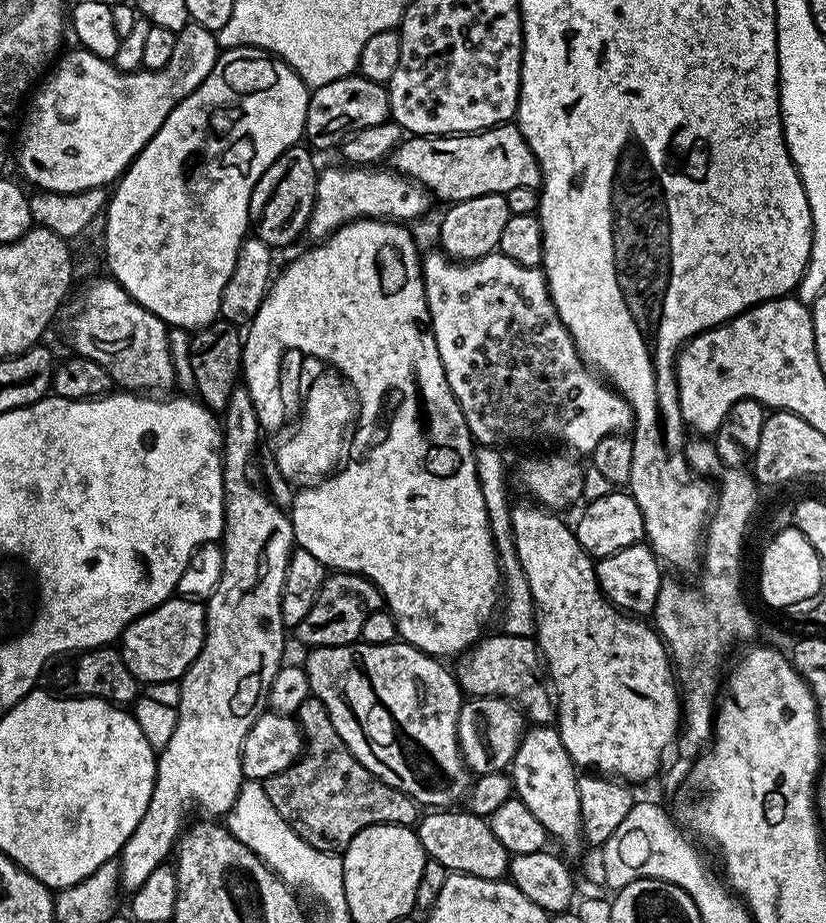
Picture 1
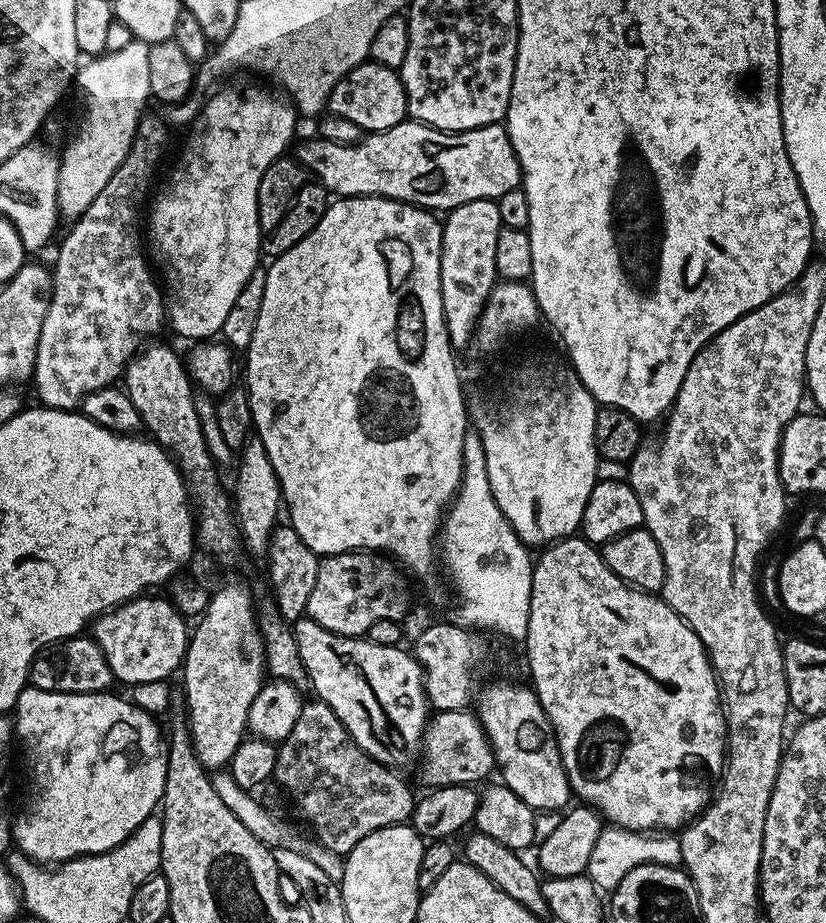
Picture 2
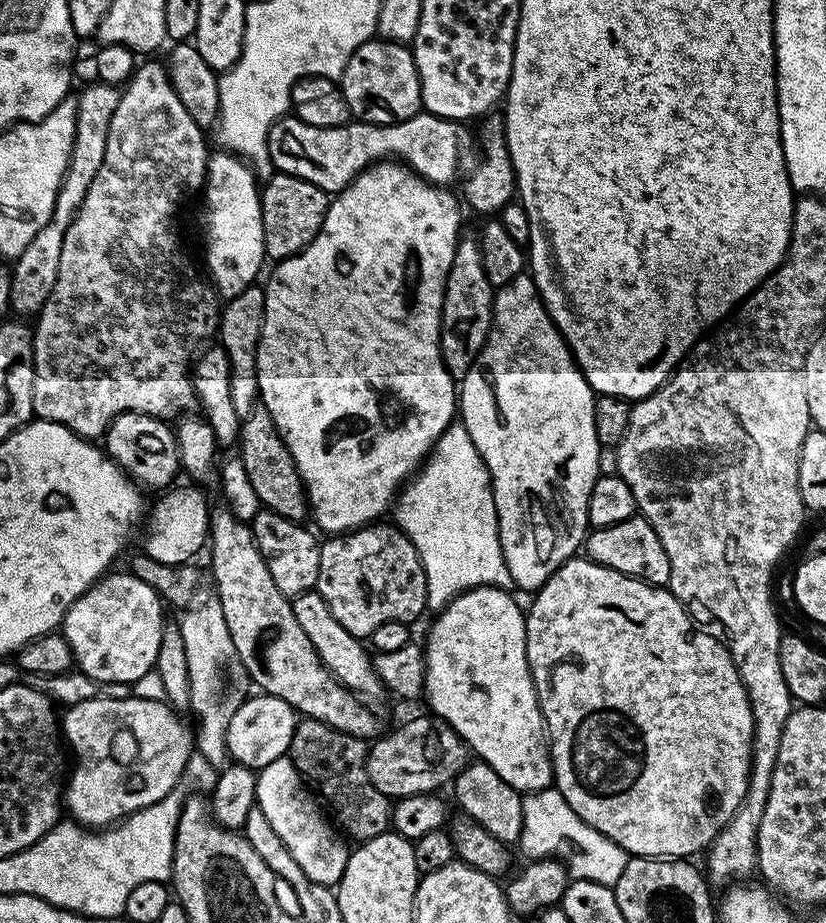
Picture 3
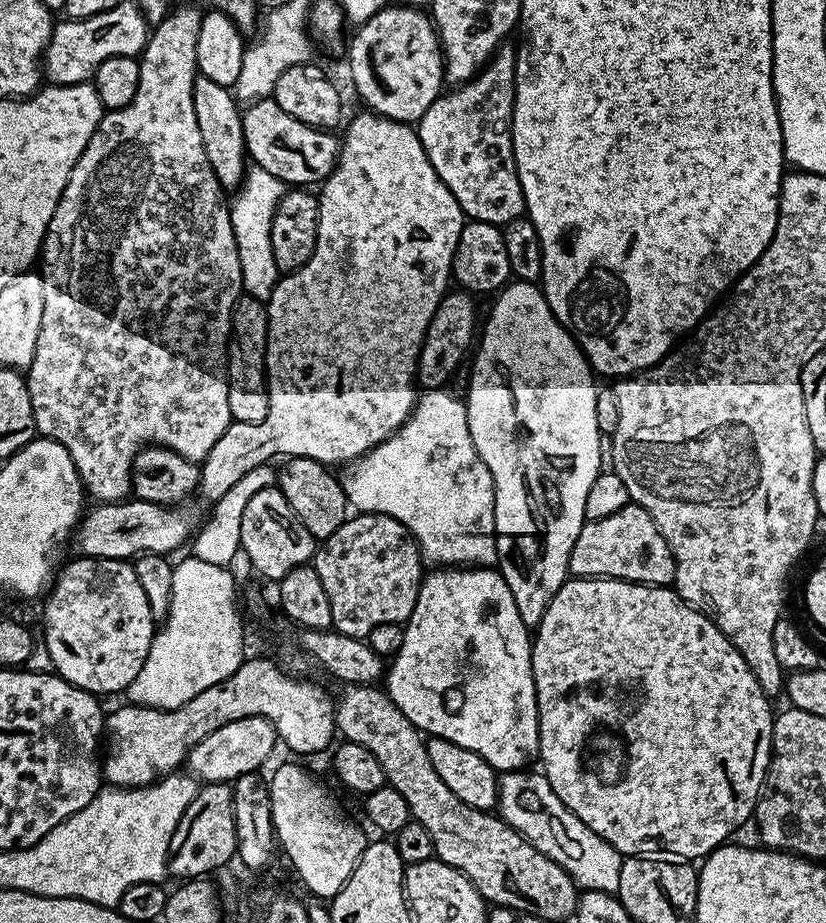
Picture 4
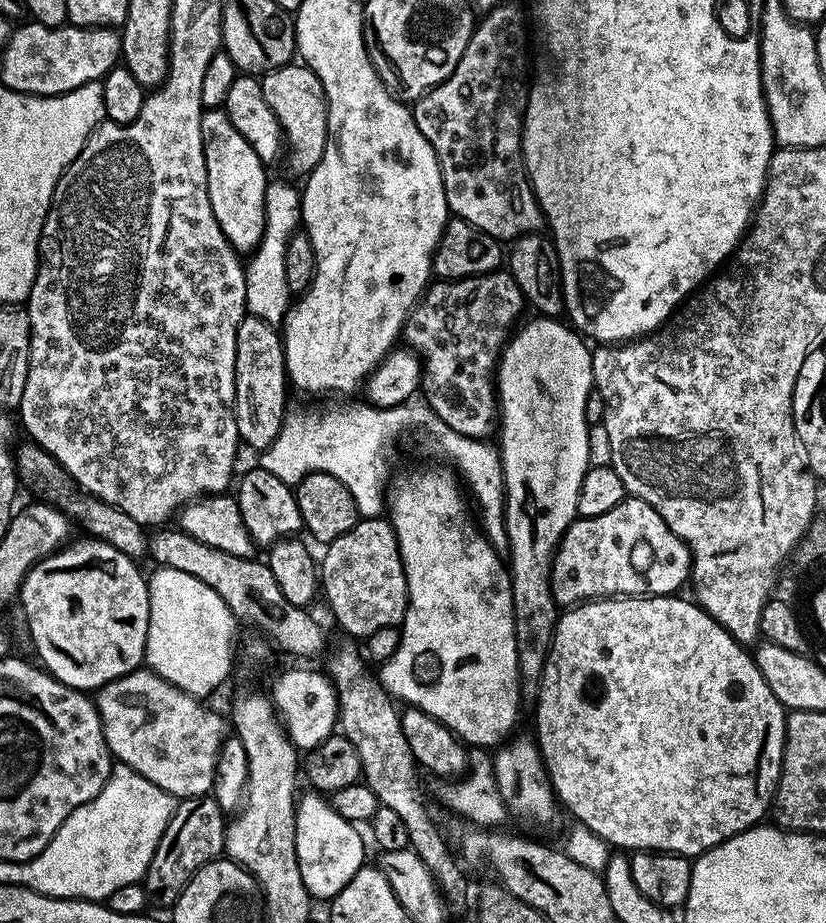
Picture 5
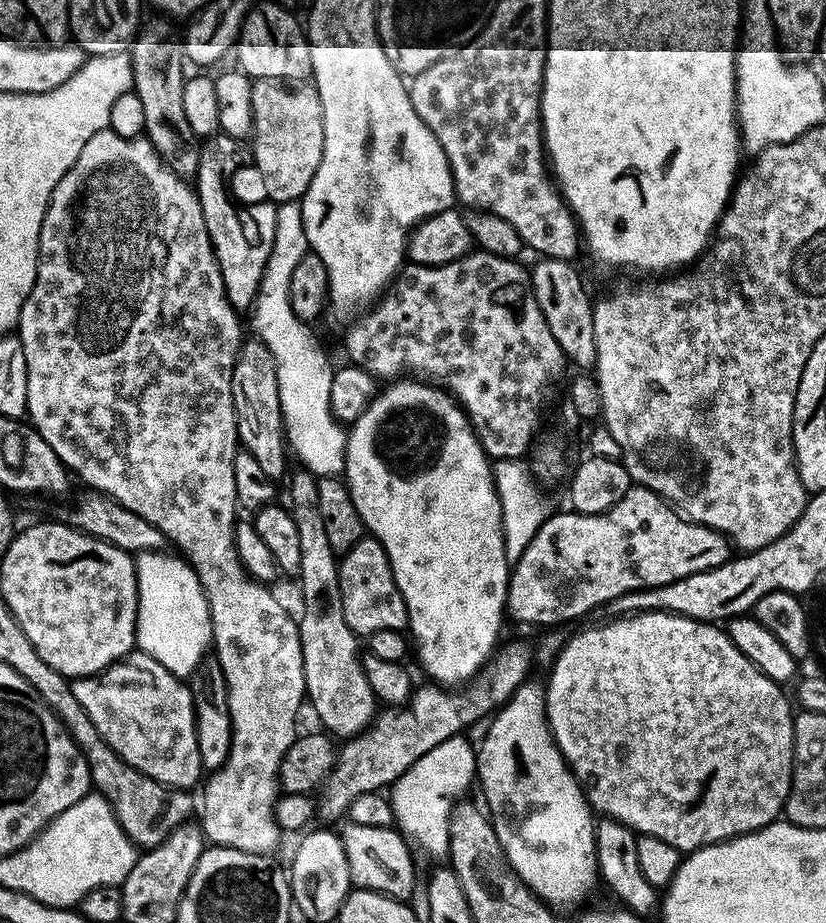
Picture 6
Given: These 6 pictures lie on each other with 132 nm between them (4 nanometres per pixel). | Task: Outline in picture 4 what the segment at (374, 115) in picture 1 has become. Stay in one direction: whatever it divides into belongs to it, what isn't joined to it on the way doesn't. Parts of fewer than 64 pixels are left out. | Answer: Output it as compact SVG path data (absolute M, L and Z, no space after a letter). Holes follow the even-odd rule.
M385 6L355 31L348 48L348 68L357 94L364 99L363 107L401 124L418 122L446 84L444 52L429 13L418 8Z

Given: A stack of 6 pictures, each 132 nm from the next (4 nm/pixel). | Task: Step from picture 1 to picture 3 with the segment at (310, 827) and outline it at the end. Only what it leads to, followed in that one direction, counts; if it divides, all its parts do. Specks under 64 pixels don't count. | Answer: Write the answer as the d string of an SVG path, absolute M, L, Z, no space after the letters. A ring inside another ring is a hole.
M304 718L297 723L287 754L300 771L305 785L323 801L326 808L328 803L327 811L334 817L339 831L345 837L353 836L356 842L380 836L392 827L393 801L386 794L374 790L374 782L370 782L366 774L368 750L369 745L357 736L334 730L334 726L326 722Z

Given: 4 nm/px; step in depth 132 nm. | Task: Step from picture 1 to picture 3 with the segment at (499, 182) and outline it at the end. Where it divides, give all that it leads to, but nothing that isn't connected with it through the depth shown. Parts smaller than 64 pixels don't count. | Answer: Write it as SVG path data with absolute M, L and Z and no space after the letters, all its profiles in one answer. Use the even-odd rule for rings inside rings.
M425 111L397 124L349 122L337 128L310 126L289 114L270 130L268 156L276 172L306 178L306 182L314 182L329 194L341 192L370 165L391 160L408 165L429 184L448 186L460 168L460 128L457 121L443 120Z

